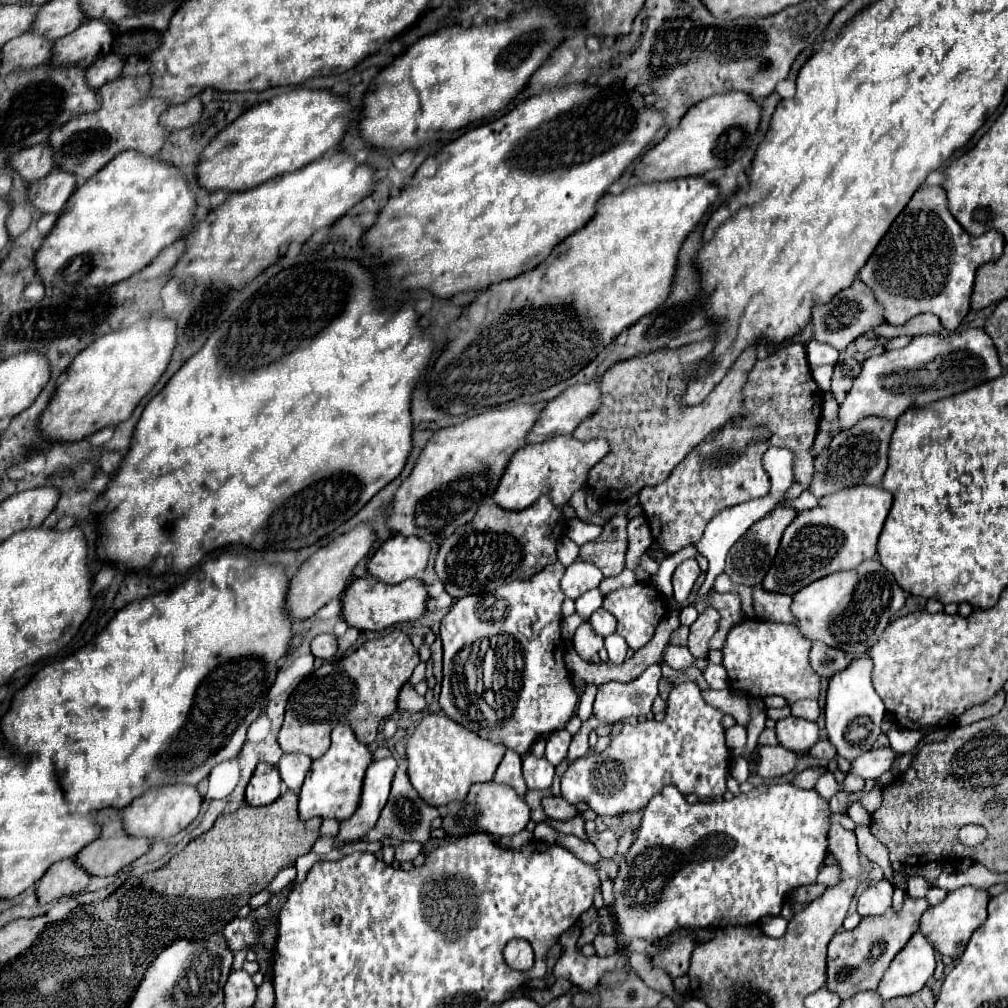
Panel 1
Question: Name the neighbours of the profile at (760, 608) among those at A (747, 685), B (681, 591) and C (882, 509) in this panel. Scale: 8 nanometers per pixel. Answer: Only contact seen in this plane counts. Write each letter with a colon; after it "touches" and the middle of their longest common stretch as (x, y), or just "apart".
A: touches (774, 621)
B: apart
C: touches (776, 592)

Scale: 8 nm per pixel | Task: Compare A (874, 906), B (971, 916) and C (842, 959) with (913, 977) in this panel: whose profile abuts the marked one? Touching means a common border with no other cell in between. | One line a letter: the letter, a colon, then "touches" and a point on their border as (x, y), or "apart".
A: apart
B: touches (927, 939)
C: touches (893, 958)

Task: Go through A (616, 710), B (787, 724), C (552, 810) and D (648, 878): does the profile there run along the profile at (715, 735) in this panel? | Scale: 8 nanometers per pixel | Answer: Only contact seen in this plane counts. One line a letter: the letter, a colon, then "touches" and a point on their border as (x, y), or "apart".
A: touches (633, 719)
B: apart
C: touches (567, 800)
D: touches (661, 789)

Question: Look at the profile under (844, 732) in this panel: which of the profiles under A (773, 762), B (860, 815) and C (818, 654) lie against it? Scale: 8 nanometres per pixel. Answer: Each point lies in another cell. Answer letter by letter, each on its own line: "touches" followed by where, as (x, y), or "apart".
A: apart
B: apart
C: touches (843, 669)

